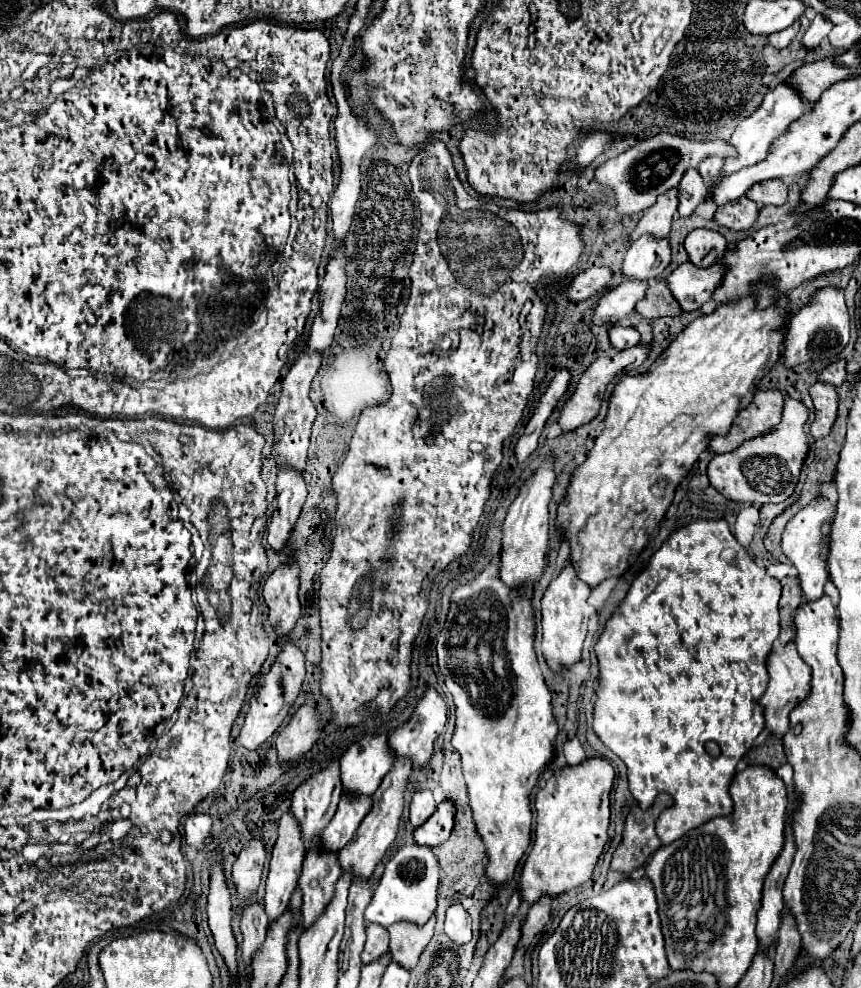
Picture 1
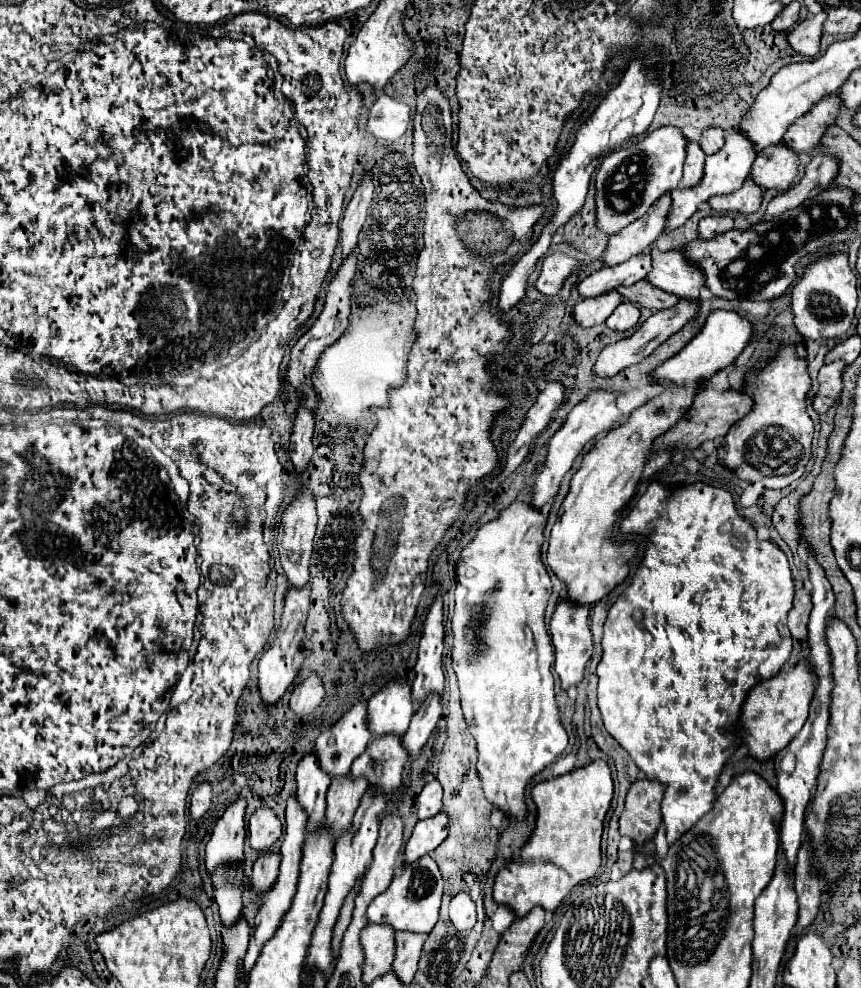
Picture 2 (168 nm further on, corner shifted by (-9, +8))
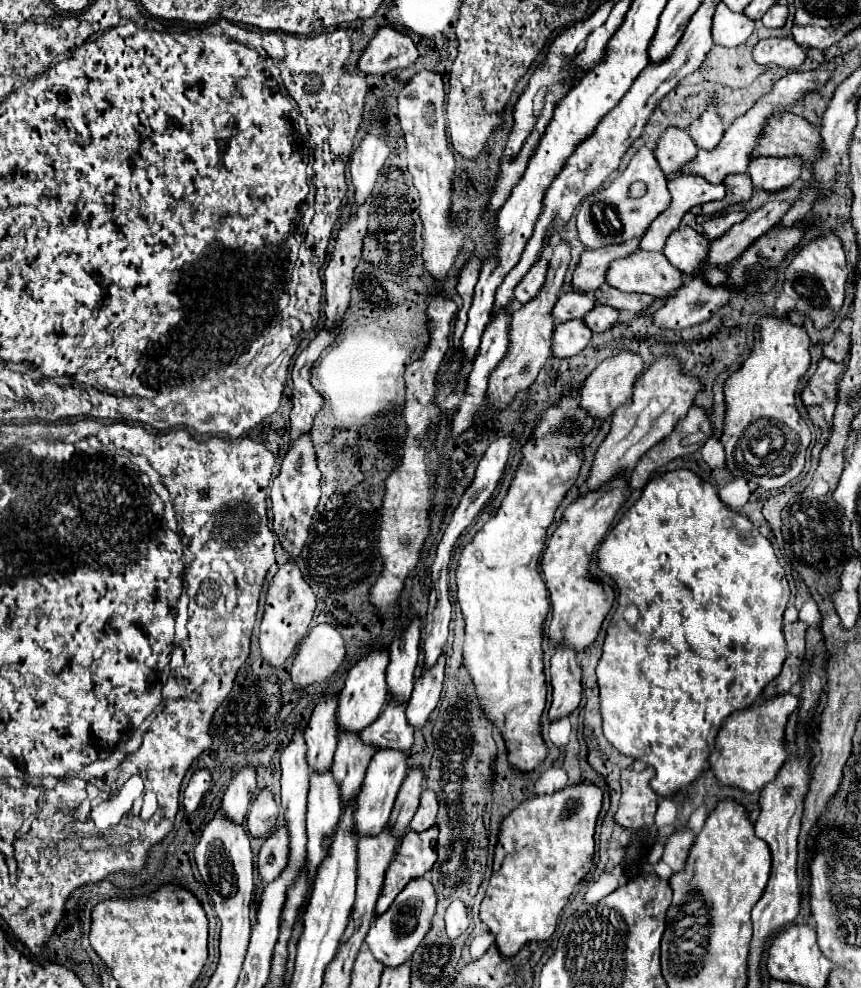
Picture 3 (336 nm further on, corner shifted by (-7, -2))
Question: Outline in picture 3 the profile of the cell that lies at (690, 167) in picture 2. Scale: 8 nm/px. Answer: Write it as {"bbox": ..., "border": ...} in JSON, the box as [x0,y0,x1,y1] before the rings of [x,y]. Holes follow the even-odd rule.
{"bbox":[654,127,698,179],"border":[[[668,127],[658,137],[654,155],[656,155],[660,169],[670,179],[676,175],[676,167],[680,167],[680,163],[688,163],[688,159],[692,159],[692,155],[696,155],[696,151],[698,151],[698,147],[692,141],[692,137],[688,135],[688,131],[678,129],[678,127]]]}

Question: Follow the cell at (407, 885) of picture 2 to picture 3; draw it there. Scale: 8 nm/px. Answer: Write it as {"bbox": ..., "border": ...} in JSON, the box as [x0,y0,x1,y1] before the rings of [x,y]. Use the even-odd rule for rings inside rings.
{"bbox":[366,877,436,967],"border":[[[424,877],[410,881],[404,887],[404,891],[394,899],[392,907],[386,913],[374,917],[370,925],[366,943],[374,959],[380,961],[384,967],[398,967],[404,961],[408,961],[412,953],[416,951],[416,947],[420,945],[420,941],[424,939],[424,935],[428,933],[434,911],[436,911],[436,893],[434,893],[432,883],[426,881]]]}

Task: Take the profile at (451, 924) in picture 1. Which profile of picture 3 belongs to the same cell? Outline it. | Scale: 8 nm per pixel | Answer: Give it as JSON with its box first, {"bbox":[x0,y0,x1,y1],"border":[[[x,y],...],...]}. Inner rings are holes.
{"bbox":[446,901,468,939],"border":[[[452,901],[446,909],[446,933],[450,939],[460,937],[468,929],[468,911],[462,901]]]}

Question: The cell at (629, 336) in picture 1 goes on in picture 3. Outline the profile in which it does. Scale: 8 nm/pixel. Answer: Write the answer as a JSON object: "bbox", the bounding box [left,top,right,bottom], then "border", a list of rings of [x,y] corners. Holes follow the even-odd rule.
{"bbox":[582,305,618,331],"border":[[[594,305],[584,317],[582,321],[586,323],[586,327],[590,327],[592,331],[606,331],[608,327],[612,327],[614,323],[618,323],[618,311],[608,307],[608,305]]]}

